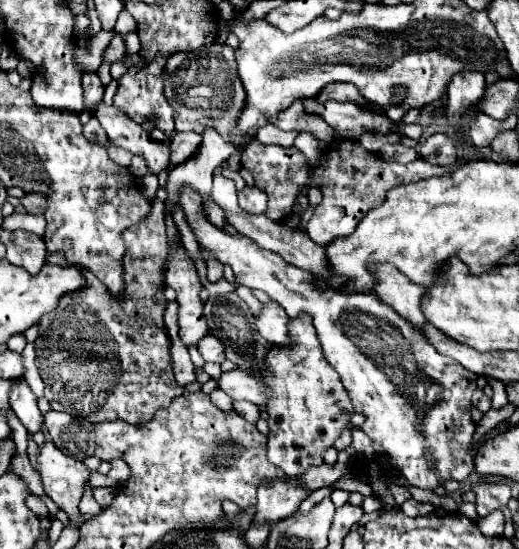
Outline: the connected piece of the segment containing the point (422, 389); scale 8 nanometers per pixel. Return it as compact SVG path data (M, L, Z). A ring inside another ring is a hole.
M184 187L184 191L180 191L180 207L200 247L210 251L214 259L218 259L222 265L230 265L238 285L264 291L272 301L284 307L290 317L296 317L298 313L312 315L320 345L324 349L324 357L340 373L342 383L350 393L354 411L366 417L362 431L372 441L382 445L386 455L392 457L392 461L398 465L400 473L410 481L412 487L428 489L428 473L472 473L472 435L476 425L470 417L470 397L476 391L476 373L460 367L460 363L456 363L454 359L436 353L436 349L422 335L418 335L412 325L402 319L402 315L398 315L376 295L344 295L332 289L320 289L316 287L314 275L310 275L308 271L292 267L280 255L264 251L244 235L228 235L220 231L208 221L204 199L196 195L196 191L192 191L190 187ZM428 381L440 385L444 395L428 395Z

